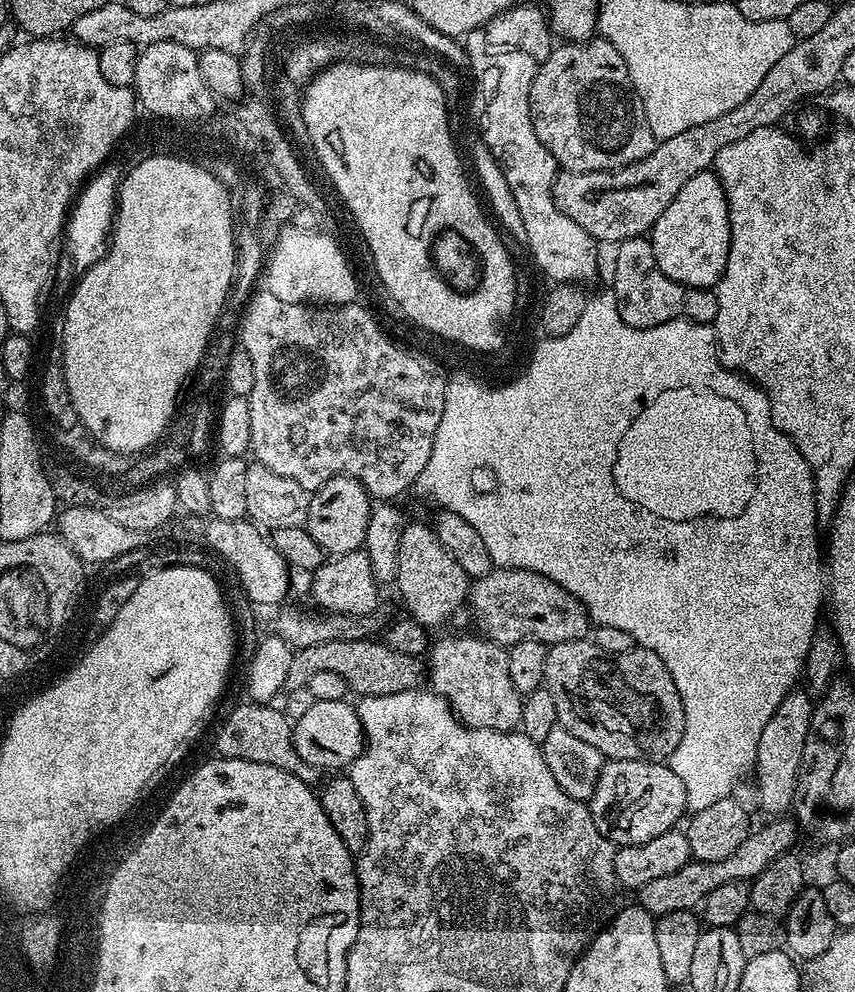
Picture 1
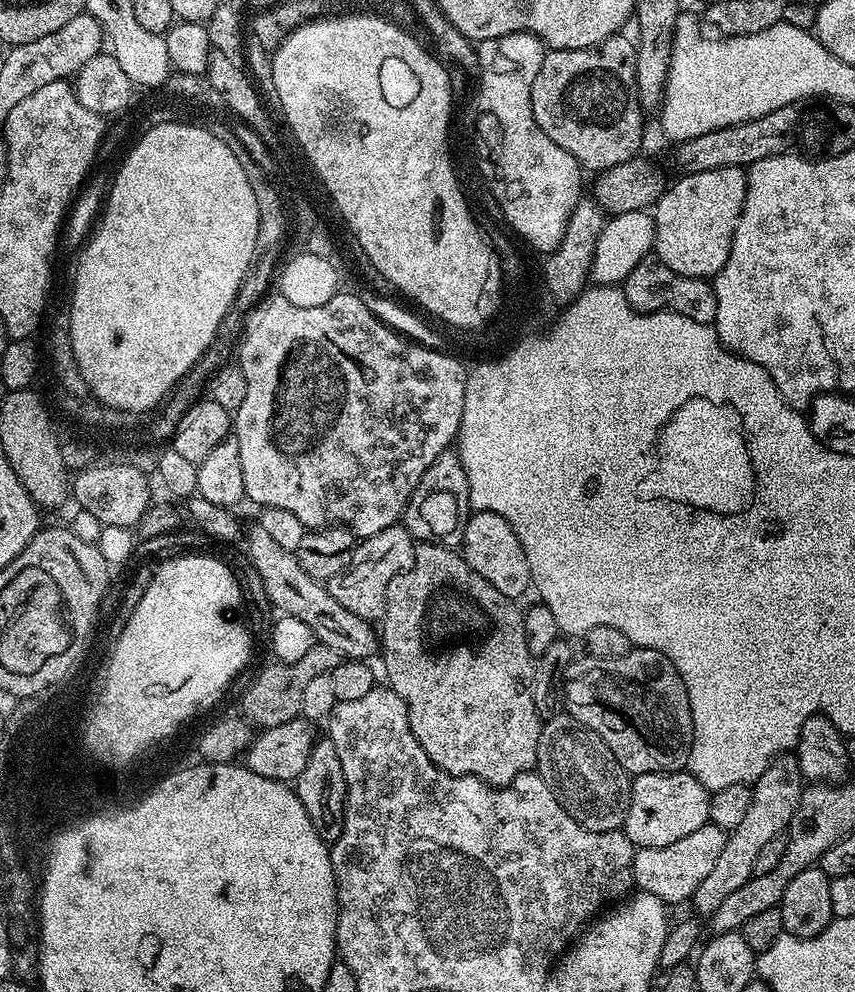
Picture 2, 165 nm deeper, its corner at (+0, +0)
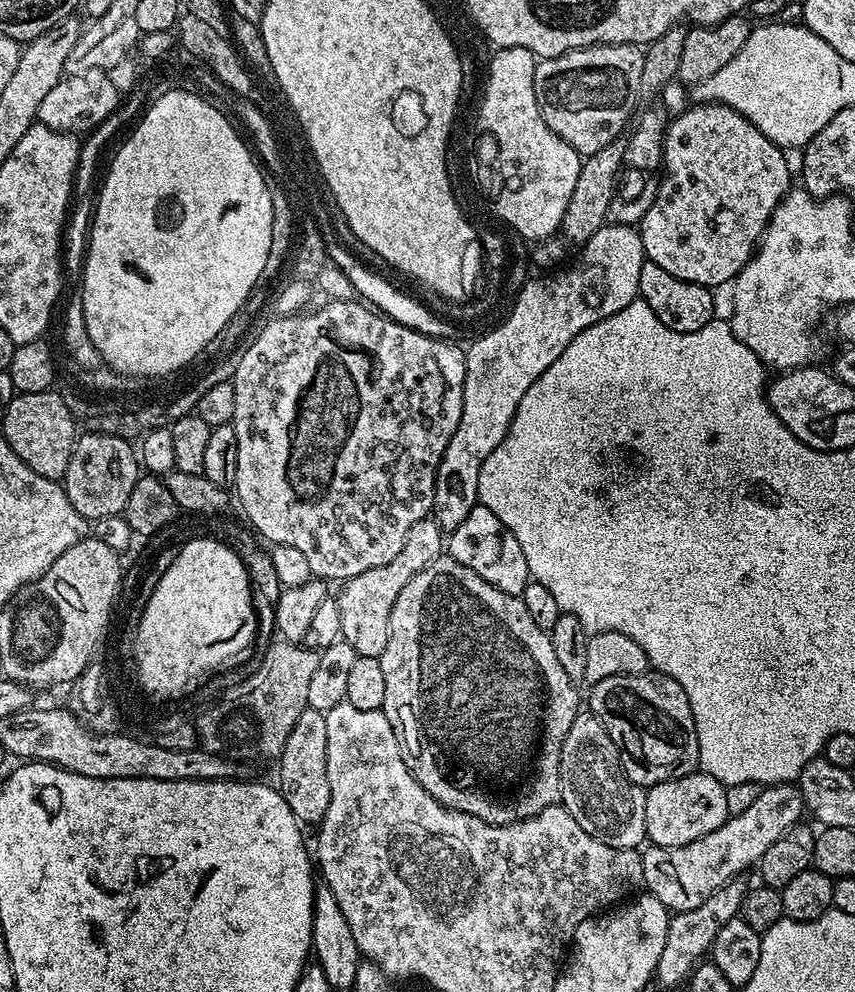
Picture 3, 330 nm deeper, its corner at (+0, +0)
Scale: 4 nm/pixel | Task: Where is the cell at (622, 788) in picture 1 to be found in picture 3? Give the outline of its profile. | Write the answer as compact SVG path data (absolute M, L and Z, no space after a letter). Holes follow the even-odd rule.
M697 770L689 776L677 780L667 780L651 785L646 791L646 826L645 837L657 848L670 846L686 846L686 842L694 842L722 826L729 818L726 810L726 786L718 776Z

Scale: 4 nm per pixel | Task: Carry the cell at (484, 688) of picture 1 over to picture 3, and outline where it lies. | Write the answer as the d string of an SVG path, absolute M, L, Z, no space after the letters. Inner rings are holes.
M441 554L437 560L414 574L406 586L402 586L402 594L398 594L394 610L390 610L386 650L382 650L379 658L386 681L386 698L382 710L388 715L390 723L396 725L409 770L439 804L477 816L491 824L512 824L515 820L530 818L559 801L560 747L566 738L566 730L570 730L577 712L581 711L582 696L576 693L577 685L568 677L566 670L562 670L548 633L530 619L521 597L506 594L498 590L498 586L490 586L490 582L486 582L486 578L478 578L470 566L458 562L450 554Z

